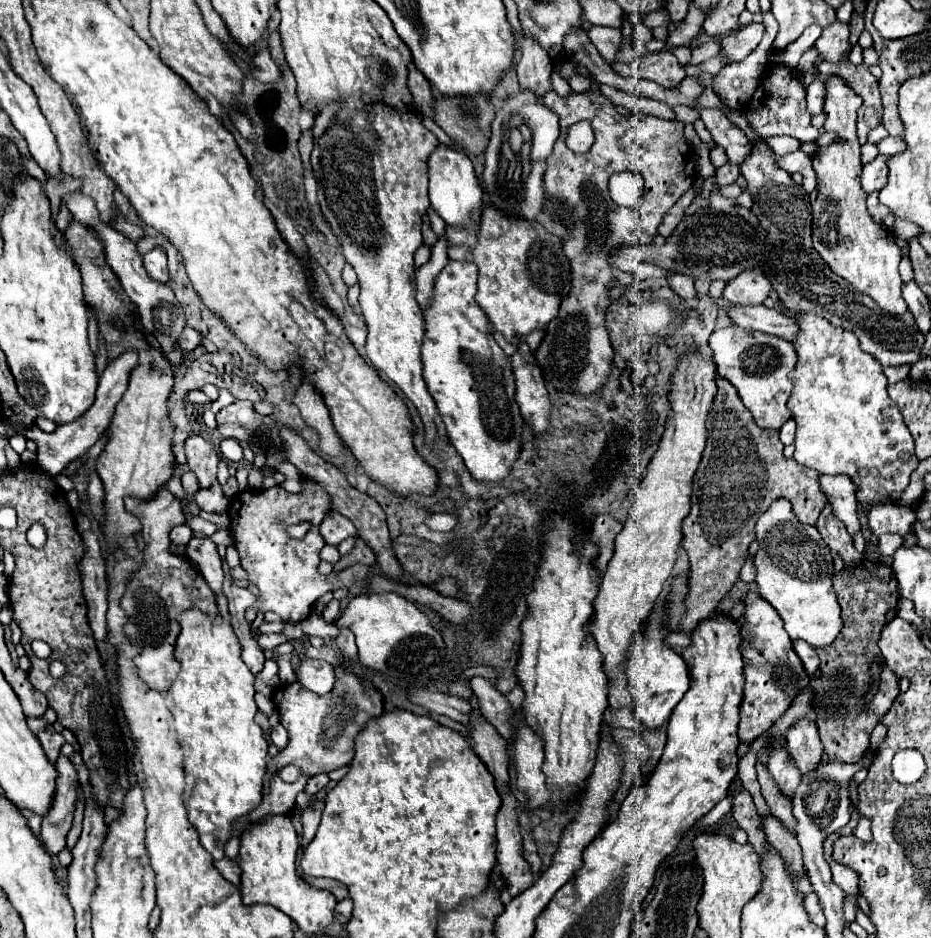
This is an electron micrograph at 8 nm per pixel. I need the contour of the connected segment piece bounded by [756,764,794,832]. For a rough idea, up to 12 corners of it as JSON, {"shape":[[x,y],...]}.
{"shape":[[756,764],[770,814],[794,832],[790,800],[780,794],[766,766]]}

